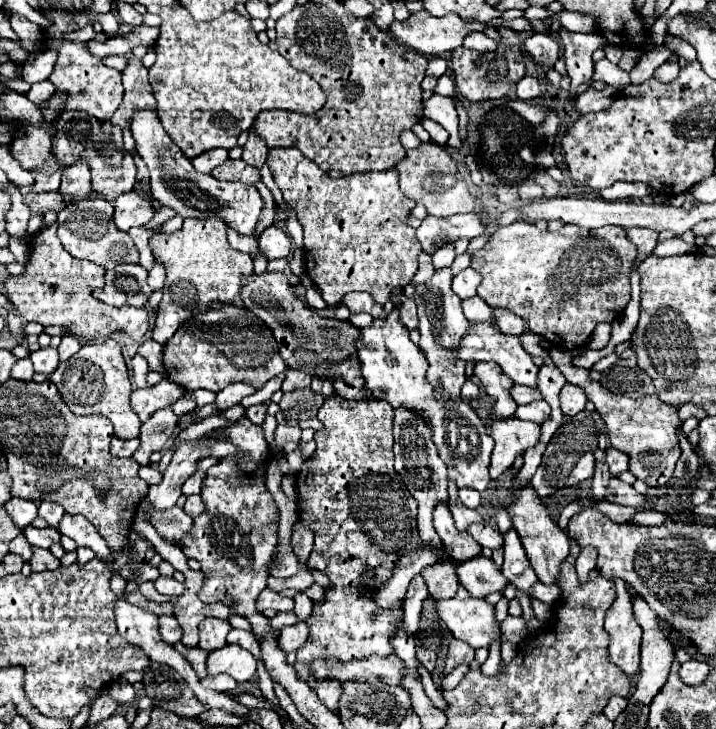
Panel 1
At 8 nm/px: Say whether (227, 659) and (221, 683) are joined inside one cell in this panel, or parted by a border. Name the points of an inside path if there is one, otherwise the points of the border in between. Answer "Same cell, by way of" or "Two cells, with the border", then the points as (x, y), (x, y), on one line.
Two cells, with the border (207, 675), (217, 676), (218, 674), (224, 673), (230, 675), (232, 678), (234, 678), (234, 680), (236, 680), (236, 682), (239, 682), (241, 685)

